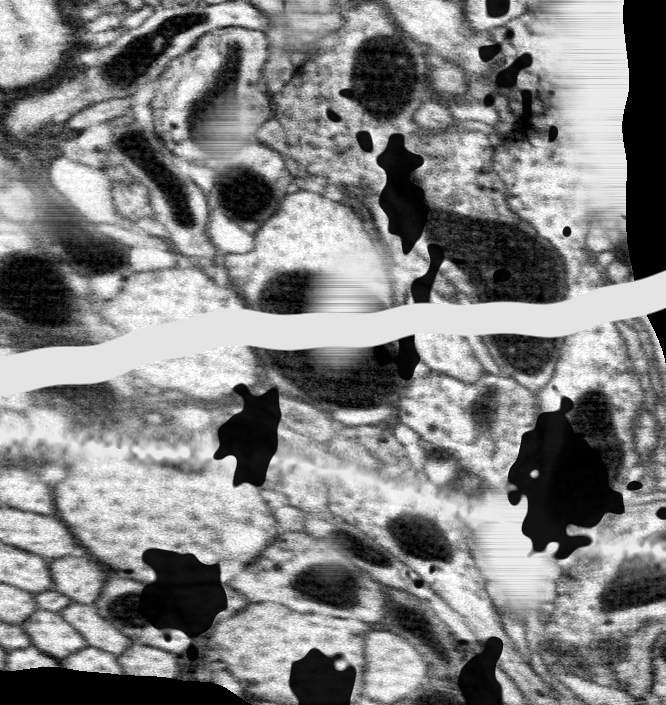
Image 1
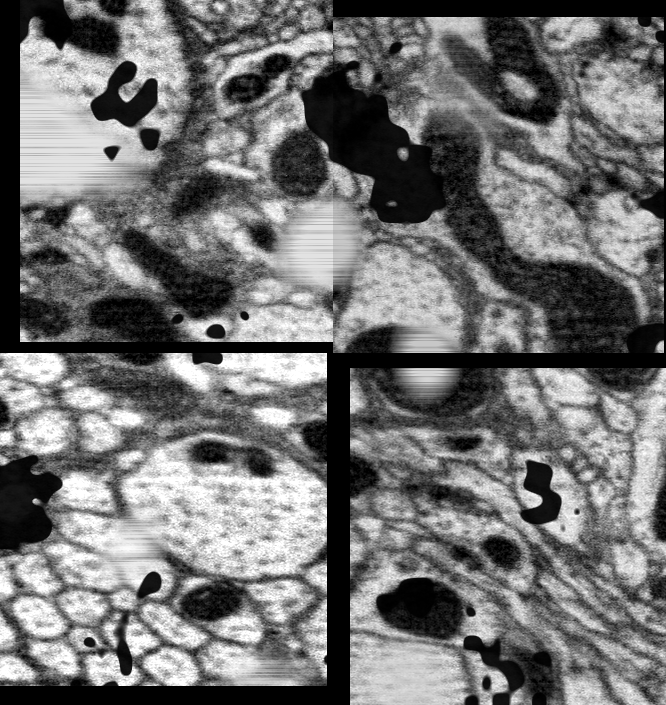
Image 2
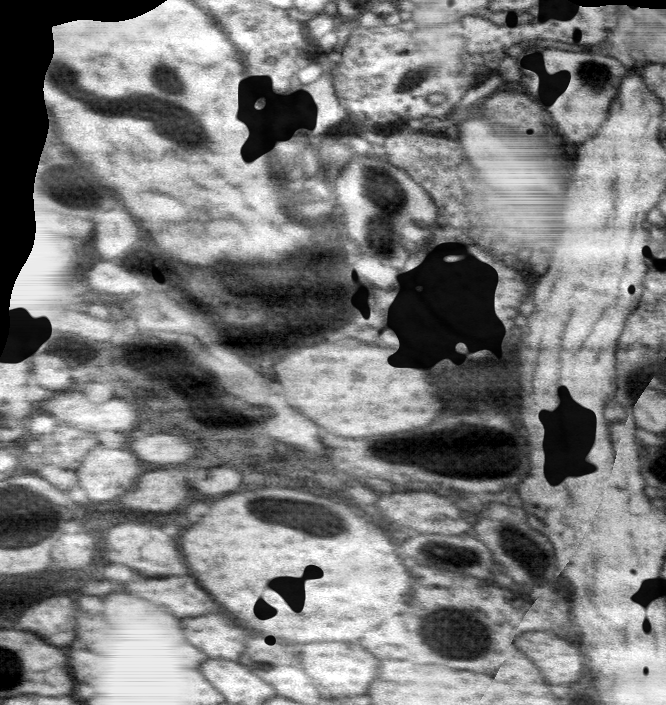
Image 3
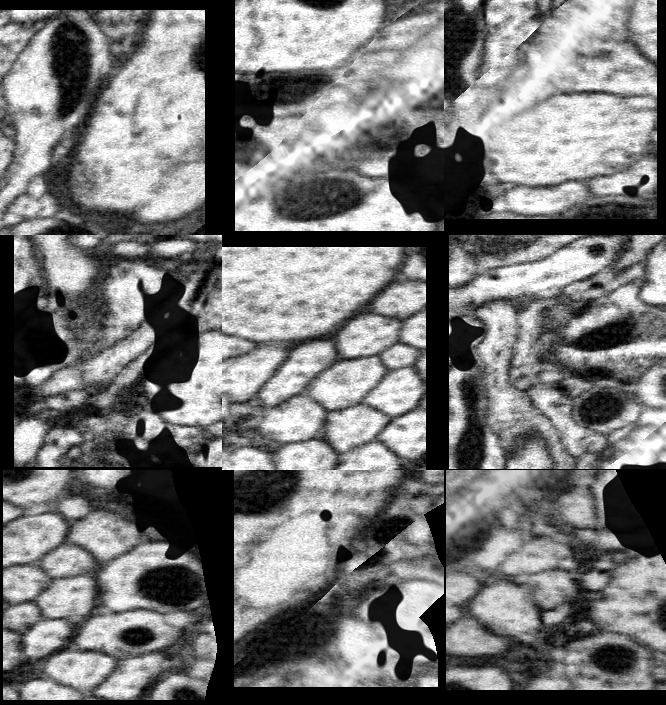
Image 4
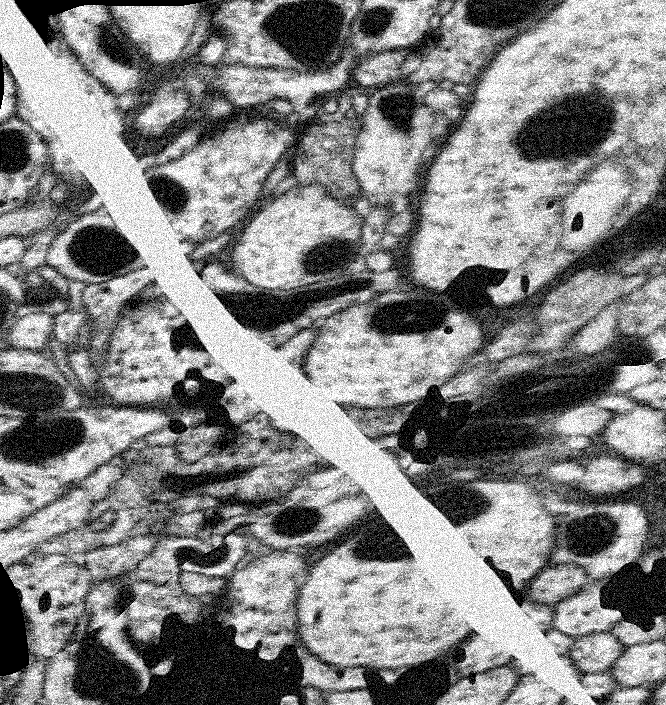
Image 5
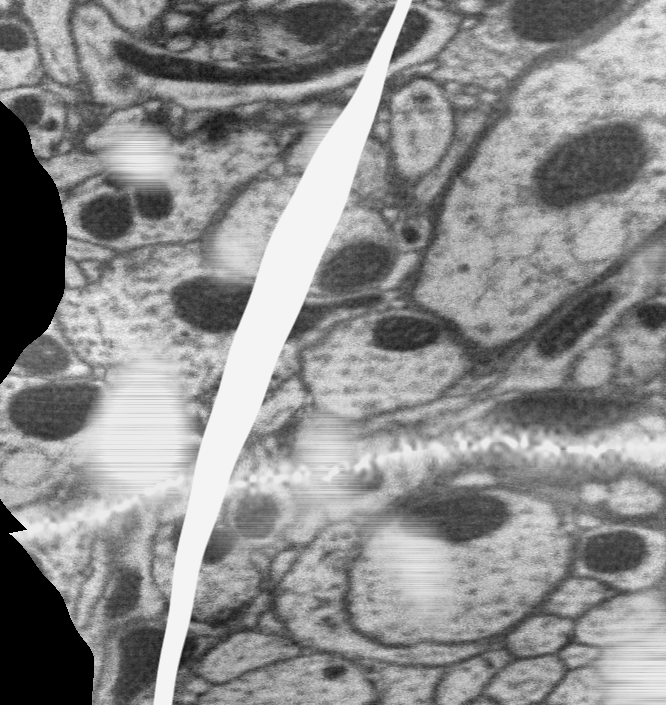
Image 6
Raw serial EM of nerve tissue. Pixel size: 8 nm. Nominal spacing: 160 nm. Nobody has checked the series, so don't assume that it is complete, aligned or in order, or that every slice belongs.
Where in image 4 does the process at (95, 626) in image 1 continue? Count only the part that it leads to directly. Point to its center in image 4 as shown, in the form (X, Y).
(344, 384)

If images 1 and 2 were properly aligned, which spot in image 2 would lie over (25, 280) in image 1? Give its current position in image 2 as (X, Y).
(122, 327)

